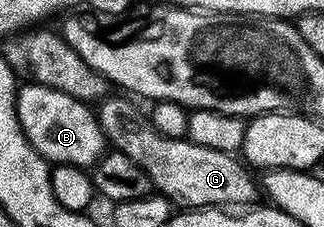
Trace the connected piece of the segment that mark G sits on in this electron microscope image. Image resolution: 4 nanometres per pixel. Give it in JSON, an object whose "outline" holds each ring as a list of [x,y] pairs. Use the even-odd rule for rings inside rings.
{"outline":[[[113,98],[100,100],[95,111],[102,133],[116,150],[131,157],[131,161],[147,173],[150,184],[170,203],[181,209],[241,209],[258,202],[258,180],[249,176],[250,168],[236,154],[203,149],[203,145],[195,145],[187,137],[167,137],[159,133],[146,116],[145,119],[141,116],[135,104]]]}

